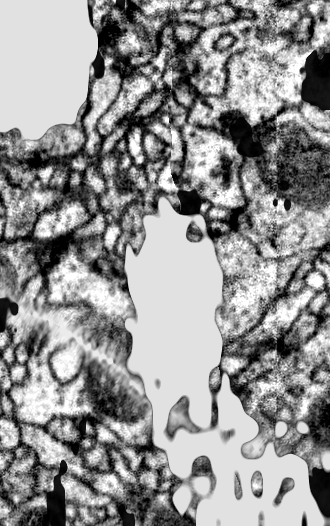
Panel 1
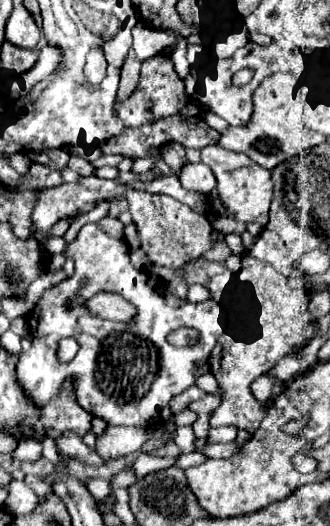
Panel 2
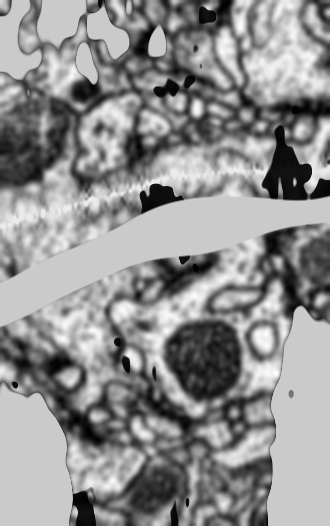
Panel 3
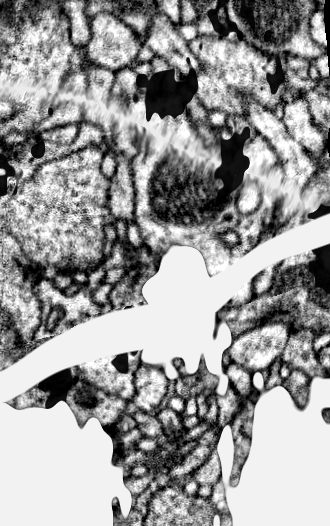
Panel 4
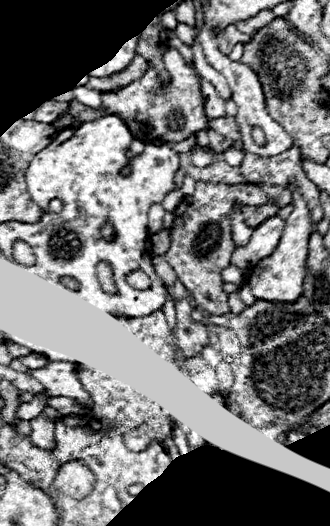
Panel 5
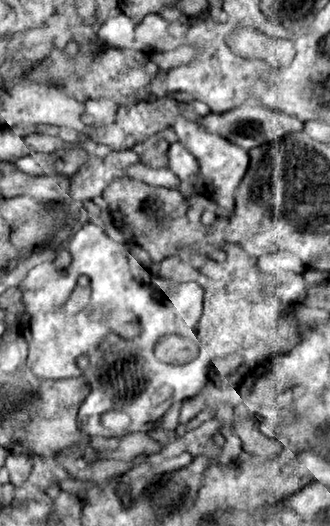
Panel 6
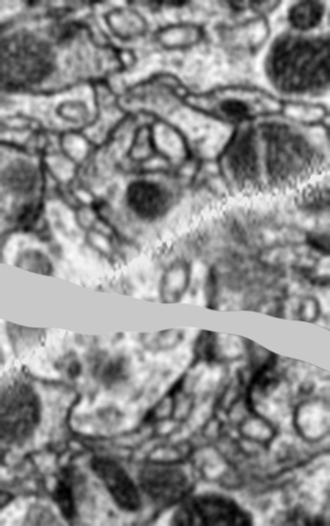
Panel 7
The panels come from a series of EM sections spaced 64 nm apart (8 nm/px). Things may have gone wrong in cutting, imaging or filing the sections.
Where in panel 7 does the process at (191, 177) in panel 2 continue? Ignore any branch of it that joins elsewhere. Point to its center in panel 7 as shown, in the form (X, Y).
(166, 140)

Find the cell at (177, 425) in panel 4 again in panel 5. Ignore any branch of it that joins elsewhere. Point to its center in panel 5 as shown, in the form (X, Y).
(253, 216)

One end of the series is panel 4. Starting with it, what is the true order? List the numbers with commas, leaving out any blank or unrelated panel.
4, 1, 3, 2, 6, 5, 7

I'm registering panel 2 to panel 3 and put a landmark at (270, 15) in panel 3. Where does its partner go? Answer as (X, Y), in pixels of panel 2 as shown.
(82, 57)

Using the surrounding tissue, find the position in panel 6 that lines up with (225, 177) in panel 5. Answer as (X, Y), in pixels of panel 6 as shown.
(111, 167)

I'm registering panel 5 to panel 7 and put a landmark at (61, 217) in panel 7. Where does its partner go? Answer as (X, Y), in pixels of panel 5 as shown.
(157, 170)

